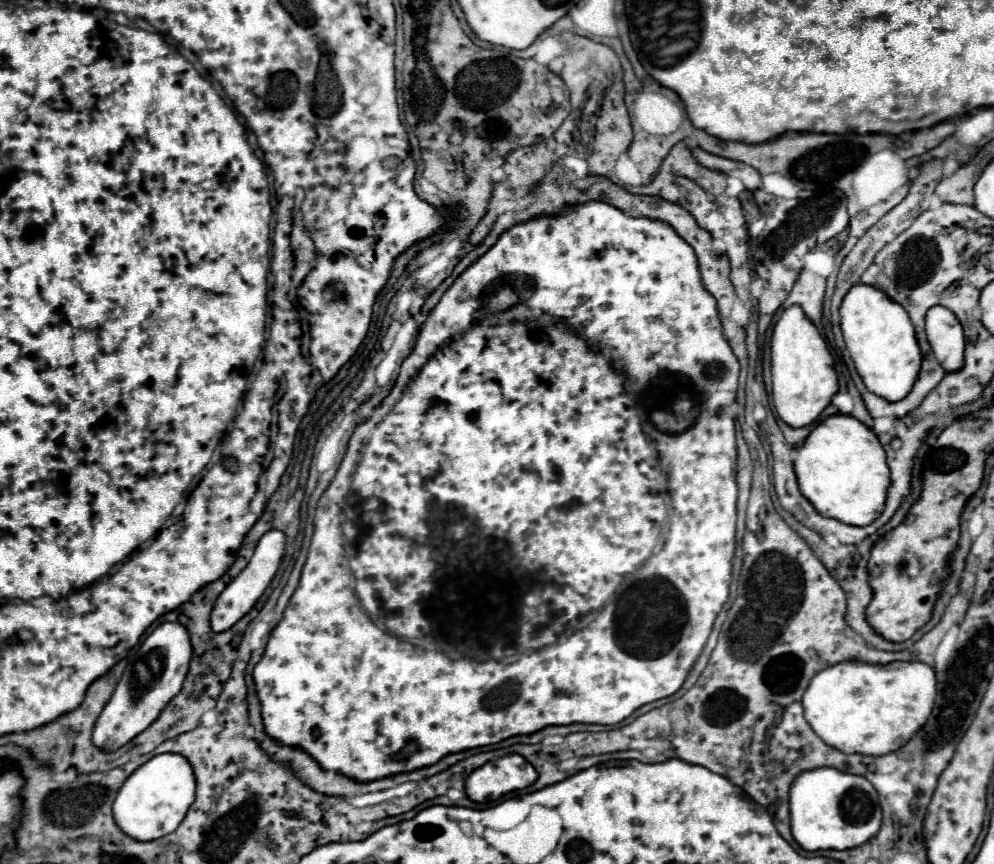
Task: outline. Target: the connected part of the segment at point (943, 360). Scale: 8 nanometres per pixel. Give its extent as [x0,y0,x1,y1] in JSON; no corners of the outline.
[925,305,965,371]

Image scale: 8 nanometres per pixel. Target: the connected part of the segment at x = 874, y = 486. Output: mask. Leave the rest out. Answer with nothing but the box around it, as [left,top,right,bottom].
[793,415,889,525]

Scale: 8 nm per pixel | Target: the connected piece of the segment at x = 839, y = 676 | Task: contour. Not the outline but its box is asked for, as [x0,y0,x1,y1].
[801,661,937,757]

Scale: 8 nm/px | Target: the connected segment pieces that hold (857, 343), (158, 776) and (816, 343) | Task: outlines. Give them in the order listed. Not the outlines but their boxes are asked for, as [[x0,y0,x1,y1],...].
[[839,283,921,401],[113,753,195,841],[771,305,837,427]]

